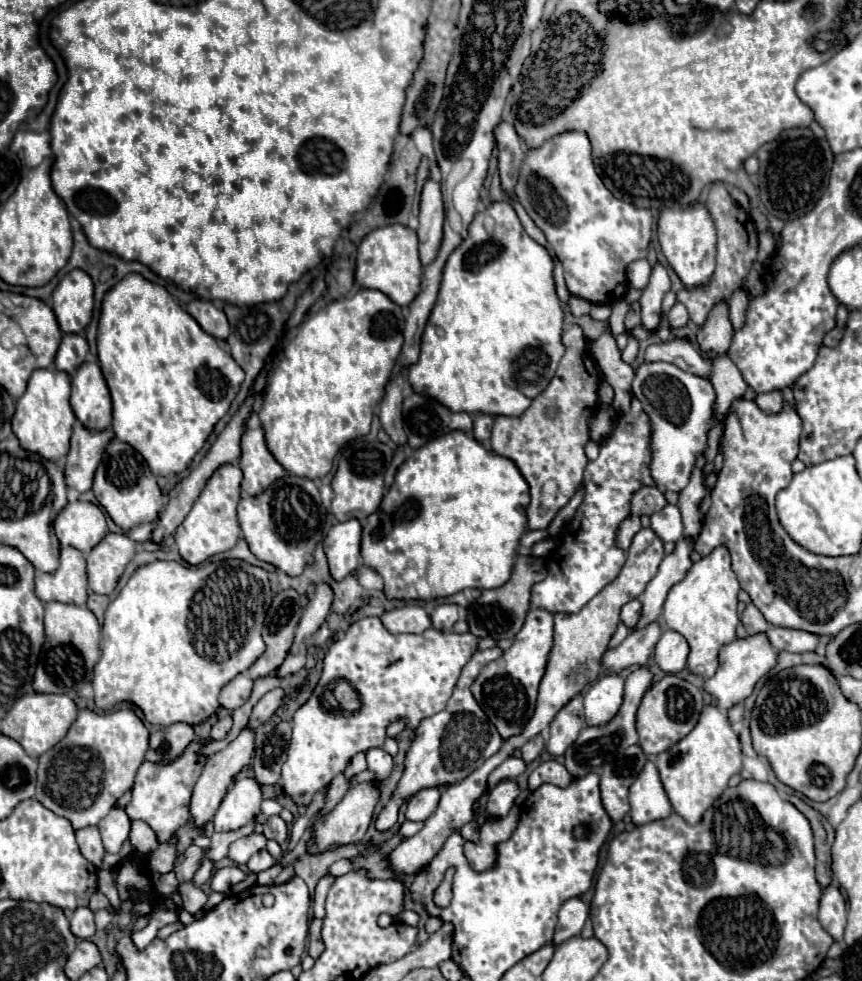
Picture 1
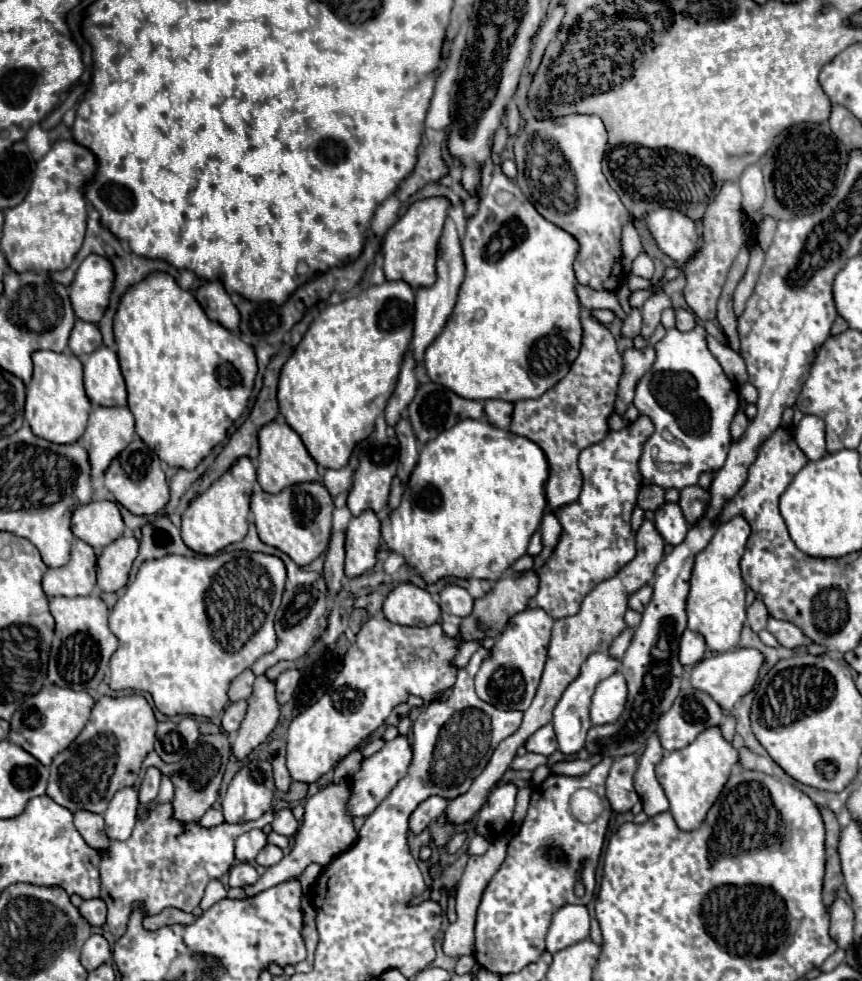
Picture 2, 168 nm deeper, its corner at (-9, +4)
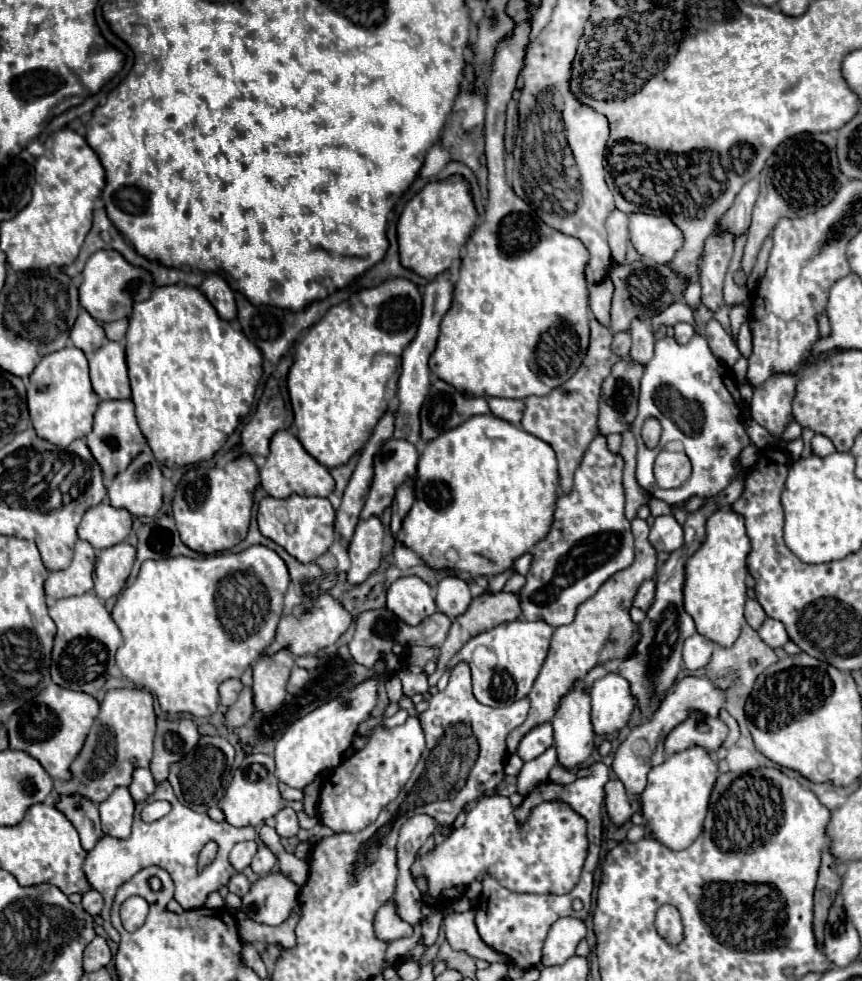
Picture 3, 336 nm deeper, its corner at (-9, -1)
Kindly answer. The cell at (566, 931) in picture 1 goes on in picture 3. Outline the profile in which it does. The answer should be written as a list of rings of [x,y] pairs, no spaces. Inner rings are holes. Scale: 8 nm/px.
[[[560,917],[548,931],[544,941],[542,965],[560,965],[574,955],[580,939],[586,937],[586,925],[576,917]]]

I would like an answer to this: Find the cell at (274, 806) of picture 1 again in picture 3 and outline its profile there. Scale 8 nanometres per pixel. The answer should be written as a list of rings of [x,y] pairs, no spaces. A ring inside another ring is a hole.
[[[168,781],[160,783],[154,791],[154,795],[150,799],[166,799],[172,803],[172,811],[154,821],[154,823],[144,823],[142,817],[140,817],[140,811],[142,811],[142,805],[136,807],[136,813],[134,813],[134,825],[132,825],[132,835],[128,839],[116,839],[116,837],[110,837],[106,835],[104,839],[100,839],[96,843],[96,847],[92,849],[92,853],[88,853],[86,857],[86,863],[84,863],[84,873],[90,881],[90,885],[102,893],[104,897],[104,911],[102,911],[102,919],[104,919],[104,931],[108,933],[108,937],[112,941],[118,941],[120,935],[116,933],[116,929],[112,927],[110,923],[110,907],[112,907],[112,901],[114,901],[114,895],[116,891],[120,889],[122,883],[130,881],[130,877],[134,877],[134,873],[150,867],[150,865],[156,865],[156,867],[162,867],[164,871],[170,873],[174,885],[176,885],[176,891],[174,891],[174,899],[188,911],[188,909],[198,909],[204,905],[208,893],[212,891],[218,891],[222,885],[228,885],[230,877],[236,873],[236,869],[230,865],[228,861],[228,853],[232,849],[232,845],[236,845],[238,841],[248,841],[248,839],[254,839],[256,837],[256,831],[252,827],[232,827],[230,823],[222,821],[212,821],[206,813],[196,813],[188,807],[184,807],[182,803],[178,803],[172,787]],[[208,841],[214,841],[218,845],[218,853],[216,853],[216,859],[206,865],[206,867],[198,867],[198,855],[202,851],[202,847],[208,843]]]

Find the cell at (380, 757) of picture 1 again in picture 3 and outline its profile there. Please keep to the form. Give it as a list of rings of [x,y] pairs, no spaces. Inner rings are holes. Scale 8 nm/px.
[[[408,717],[404,725],[374,729],[368,745],[344,759],[324,781],[318,805],[318,819],[336,833],[354,833],[378,819],[378,813],[398,797],[412,769],[424,751],[424,733],[418,717]]]

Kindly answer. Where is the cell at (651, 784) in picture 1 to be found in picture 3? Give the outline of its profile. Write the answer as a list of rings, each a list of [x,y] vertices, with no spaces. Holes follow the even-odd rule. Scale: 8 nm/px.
[[[688,675],[682,681],[678,681],[678,685],[672,689],[672,693],[662,701],[660,709],[654,713],[652,721],[648,721],[644,725],[638,725],[628,735],[628,739],[620,745],[620,749],[618,749],[616,757],[614,757],[612,771],[624,783],[626,791],[630,795],[640,795],[644,791],[648,771],[664,761],[664,739],[666,739],[666,735],[678,723],[682,723],[686,719],[686,715],[688,715],[690,709],[696,709],[696,711],[702,711],[706,715],[718,717],[720,709],[724,707],[724,701],[726,701],[724,689],[720,689],[718,683],[712,677],[706,677],[706,675]]]

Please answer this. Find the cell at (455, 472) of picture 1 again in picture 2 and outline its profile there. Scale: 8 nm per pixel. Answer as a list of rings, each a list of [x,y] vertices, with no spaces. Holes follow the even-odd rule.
[[[466,418],[466,420],[460,420],[456,426],[452,426],[450,430],[440,432],[434,440],[426,442],[424,450],[420,452],[418,464],[416,464],[416,468],[414,468],[414,472],[410,476],[410,484],[404,490],[400,506],[394,512],[390,512],[390,520],[382,526],[382,538],[388,544],[388,548],[402,554],[406,558],[406,562],[416,572],[420,572],[424,576],[426,582],[436,582],[436,580],[440,580],[444,576],[484,578],[484,580],[494,582],[494,580],[498,580],[502,576],[504,570],[508,570],[520,556],[526,554],[526,548],[528,548],[528,542],[530,542],[532,534],[540,528],[540,522],[542,522],[542,516],[544,516],[544,510],[546,510],[546,490],[544,490],[544,486],[546,486],[548,474],[550,474],[546,454],[536,442],[532,442],[532,440],[528,440],[524,436],[514,436],[514,434],[506,434],[506,432],[508,430],[496,428],[486,420]]]

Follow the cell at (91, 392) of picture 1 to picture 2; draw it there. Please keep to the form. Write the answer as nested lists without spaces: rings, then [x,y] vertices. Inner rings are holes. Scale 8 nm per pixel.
[[[98,348],[84,360],[84,388],[94,404],[126,404],[126,384],[120,372],[118,356],[112,348]]]

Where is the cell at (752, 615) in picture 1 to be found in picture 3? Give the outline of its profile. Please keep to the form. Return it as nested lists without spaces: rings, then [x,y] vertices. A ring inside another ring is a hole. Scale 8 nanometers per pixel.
[[[748,599],[746,601],[746,623],[752,627],[752,629],[758,629],[766,619],[766,611],[762,609],[762,605],[754,599]]]

